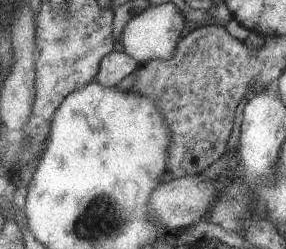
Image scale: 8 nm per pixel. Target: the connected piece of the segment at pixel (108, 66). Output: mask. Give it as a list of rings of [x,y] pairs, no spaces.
[[[114,51],[111,55],[108,55],[107,59],[104,59],[97,81],[106,85],[106,87],[116,87],[139,68],[136,58],[132,57],[127,51]]]

